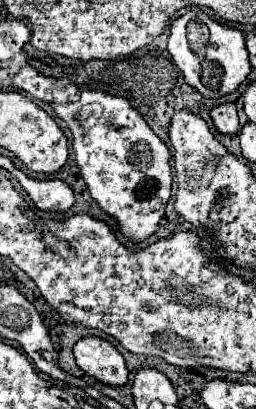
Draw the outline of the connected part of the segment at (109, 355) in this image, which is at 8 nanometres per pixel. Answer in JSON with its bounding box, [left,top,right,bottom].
[73,338,127,386]

